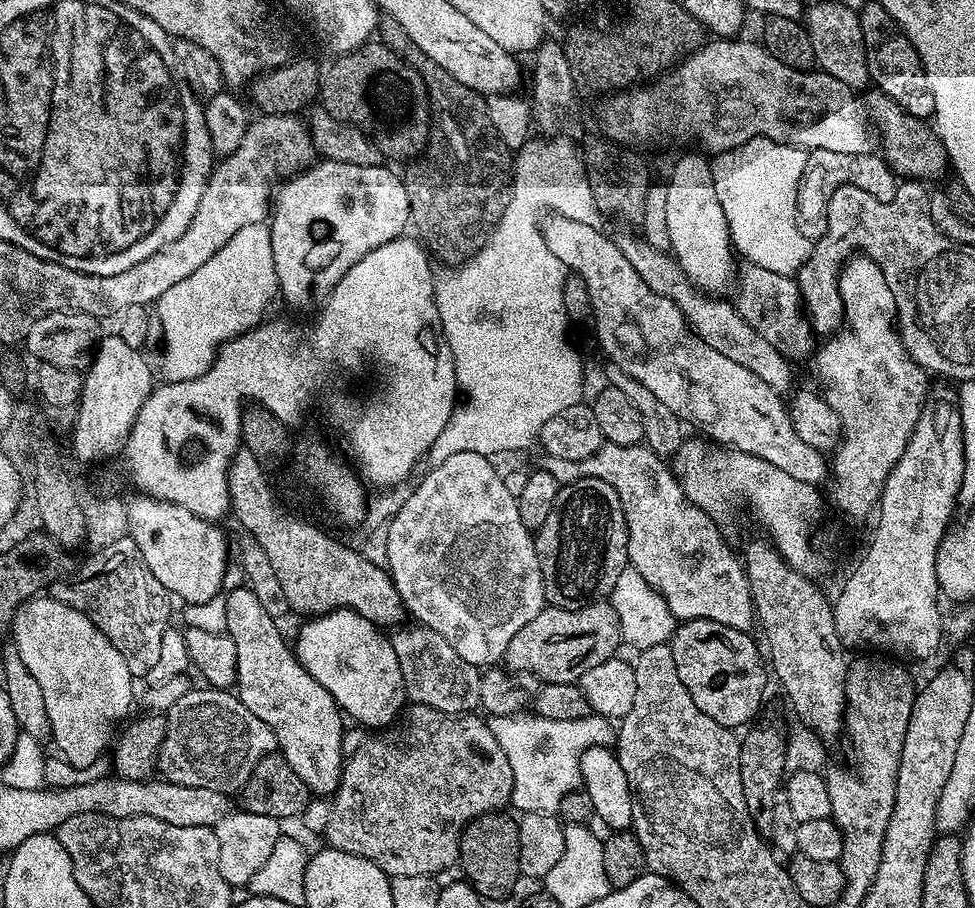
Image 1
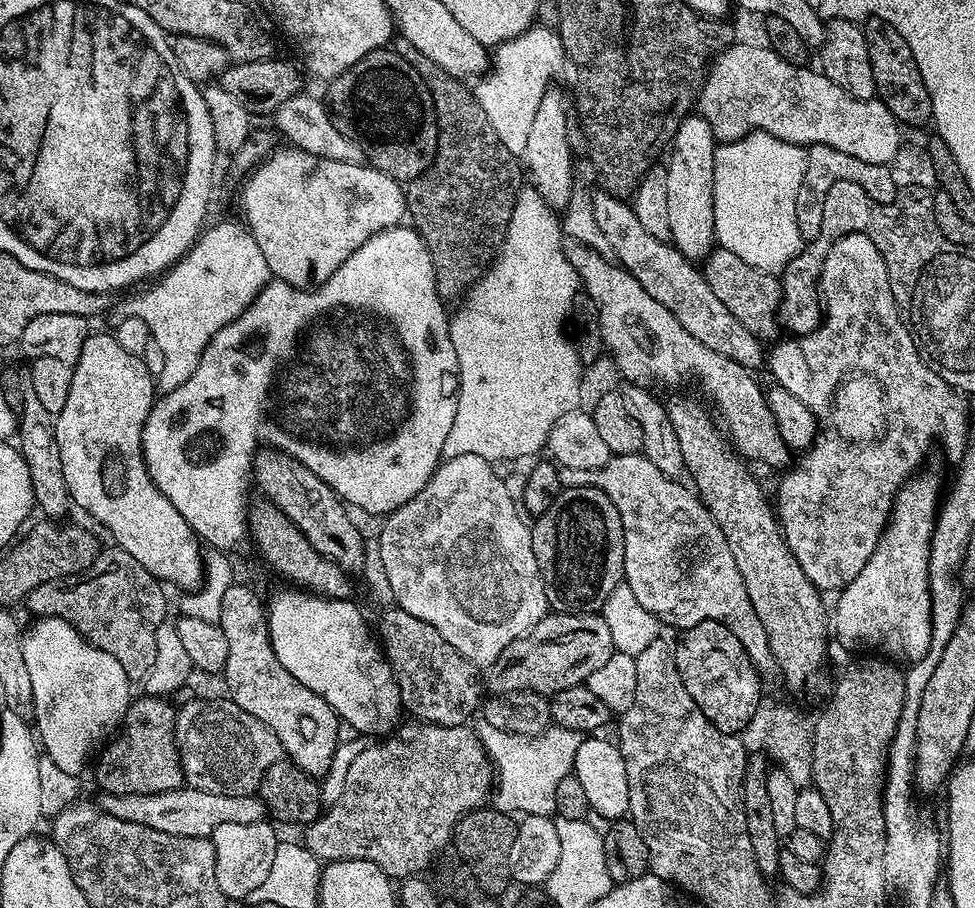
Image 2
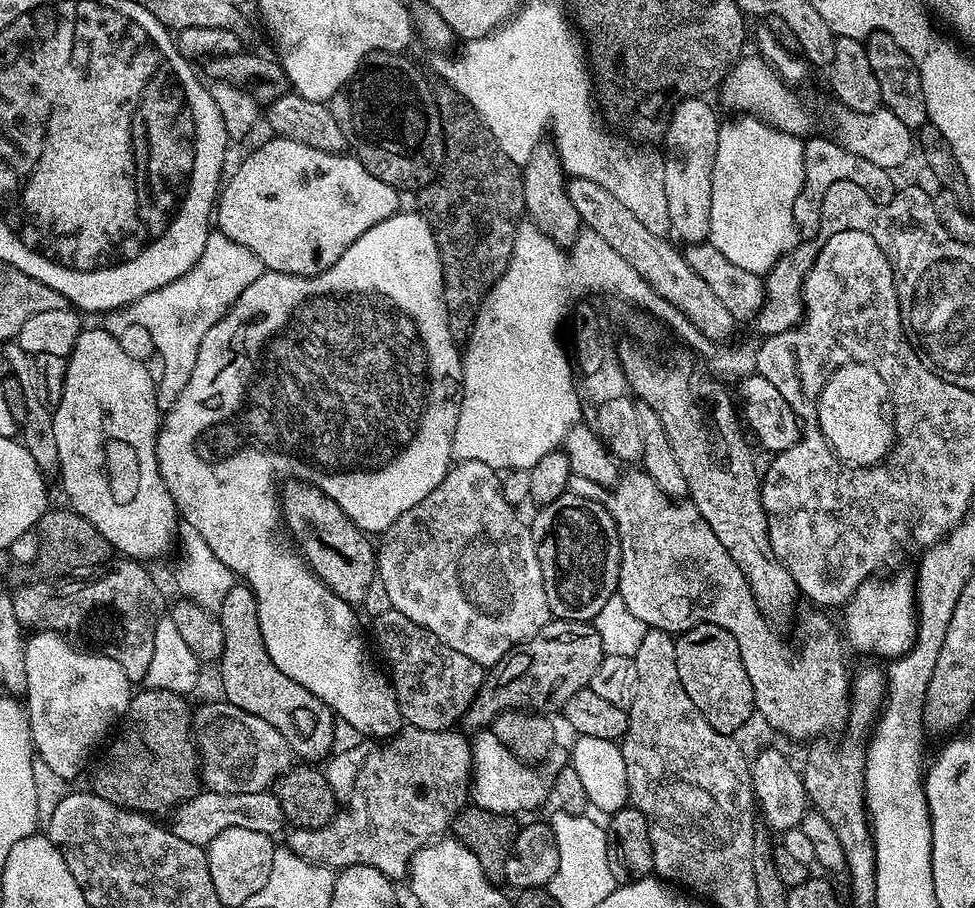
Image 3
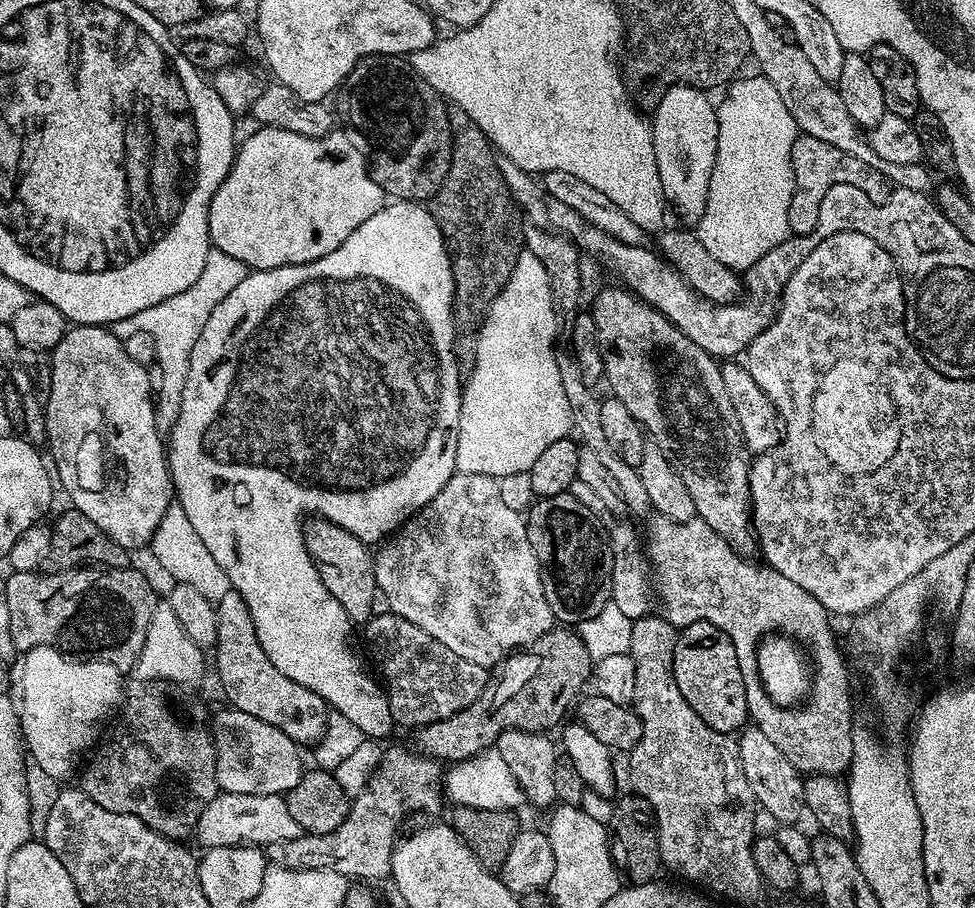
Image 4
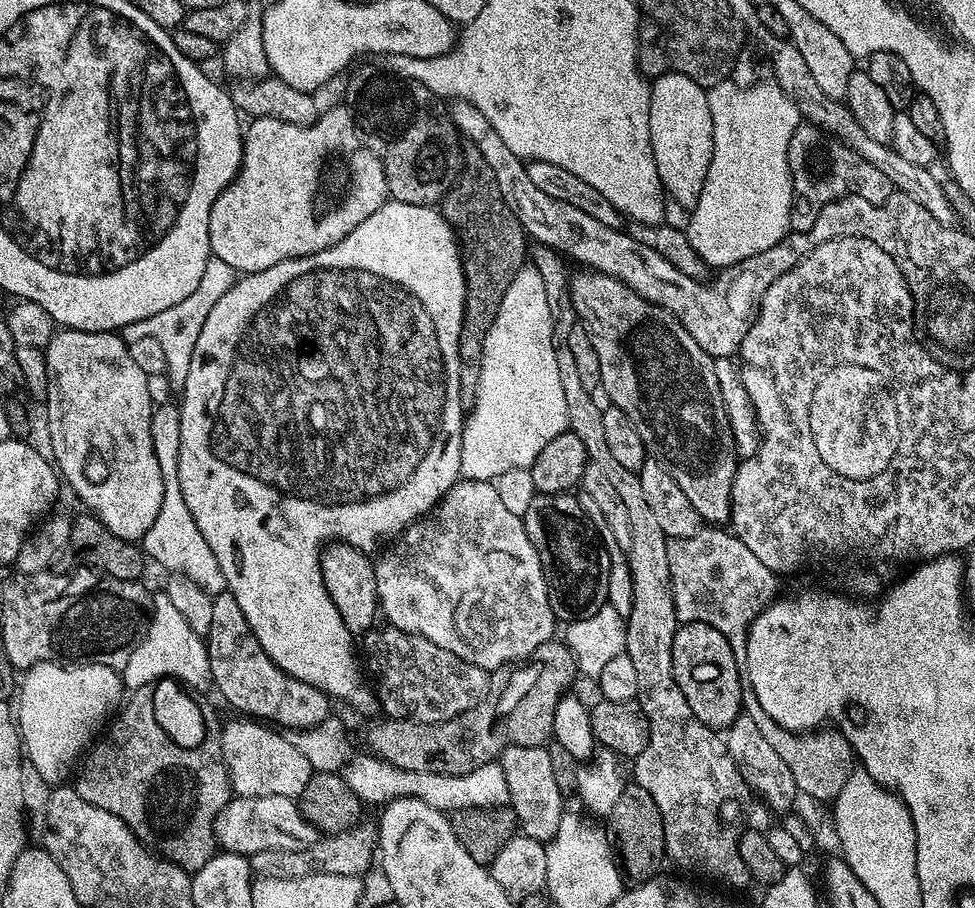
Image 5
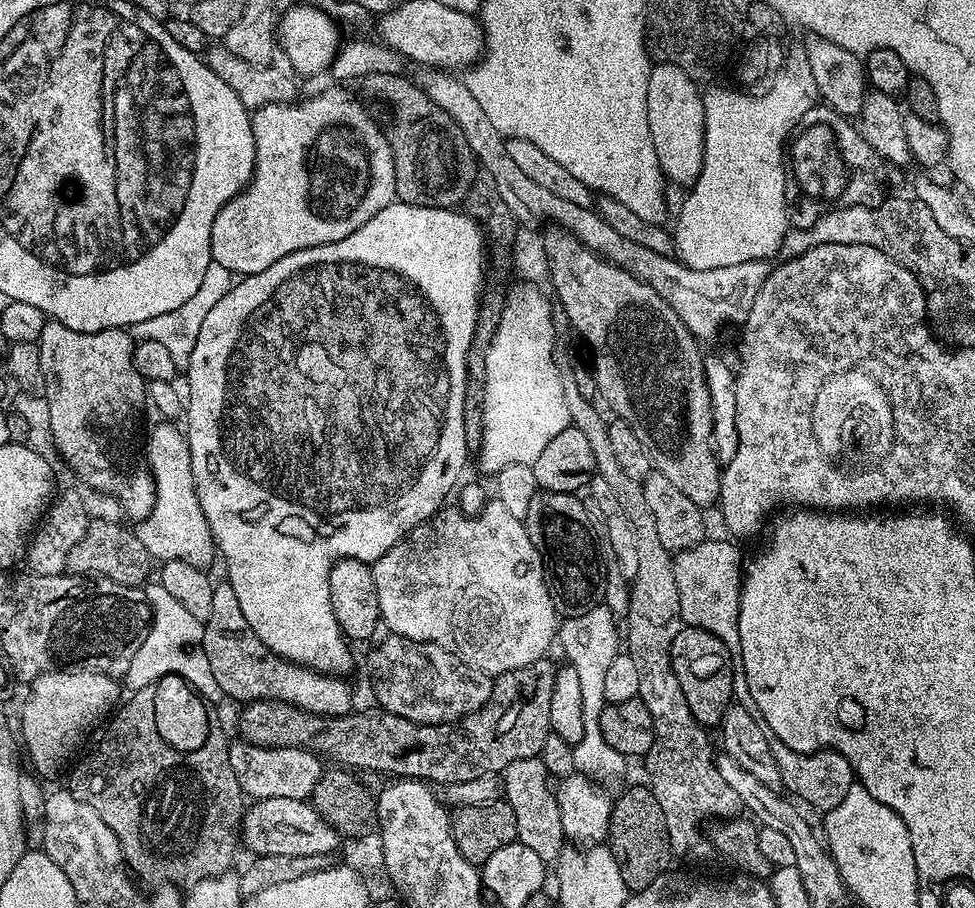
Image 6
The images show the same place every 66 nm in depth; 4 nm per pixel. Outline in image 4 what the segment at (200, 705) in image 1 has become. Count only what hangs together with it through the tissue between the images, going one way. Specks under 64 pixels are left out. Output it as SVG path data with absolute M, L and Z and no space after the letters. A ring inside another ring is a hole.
M224 706L216 717L211 717L210 727L212 741L216 747L216 786L220 792L279 796L287 794L304 776L306 765L300 761L301 745L282 734L282 730L270 726L270 722L262 722L262 718L254 718L254 714L246 714L237 708Z

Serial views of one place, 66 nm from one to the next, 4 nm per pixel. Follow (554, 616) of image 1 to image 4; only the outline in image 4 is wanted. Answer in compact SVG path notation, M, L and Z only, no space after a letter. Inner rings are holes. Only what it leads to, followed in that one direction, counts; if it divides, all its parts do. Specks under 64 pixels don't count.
M554 626L523 651L517 650L507 657L489 675L482 694L473 704L466 706L466 710L450 718L442 718L442 722L415 729L415 747L437 762L459 762L491 749L498 736L508 728L547 733L565 719L563 716L567 714L572 699L574 704L585 691L584 684L586 688L593 667L593 658L586 650L579 631L568 626Z

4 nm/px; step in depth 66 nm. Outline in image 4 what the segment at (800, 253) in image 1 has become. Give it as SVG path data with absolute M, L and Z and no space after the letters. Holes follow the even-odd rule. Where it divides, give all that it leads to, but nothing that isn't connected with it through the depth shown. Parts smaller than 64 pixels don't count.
M753 74L748 78L733 79L725 89L724 101L716 104L718 118L718 150L711 171L710 190L707 192L706 210L696 233L699 241L714 258L727 268L746 270L778 246L778 242L788 239L788 211L794 190L794 170L792 169L792 147L798 129L790 110L776 99L776 91L765 76Z

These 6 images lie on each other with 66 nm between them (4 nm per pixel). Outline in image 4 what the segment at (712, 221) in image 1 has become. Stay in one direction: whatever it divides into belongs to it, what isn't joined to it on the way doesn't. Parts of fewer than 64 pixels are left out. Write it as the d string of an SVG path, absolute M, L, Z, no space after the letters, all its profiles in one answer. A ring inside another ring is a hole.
M676 84L660 93L650 116L651 142L664 198L667 207L676 211L679 223L684 226L696 226L706 210L711 171L718 150L716 104L708 101L708 96L707 91Z

